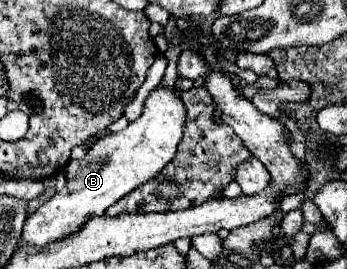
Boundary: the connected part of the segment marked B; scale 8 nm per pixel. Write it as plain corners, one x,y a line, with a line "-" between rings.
157,86
143,102
141,116
125,130
107,134
97,140
81,160
71,160
65,166
67,184
51,200
41,204
25,222
21,242
33,246
47,246
61,240
83,226
85,220
105,214
117,200
159,176
161,170
175,158
177,146
183,138
185,106
177,86

